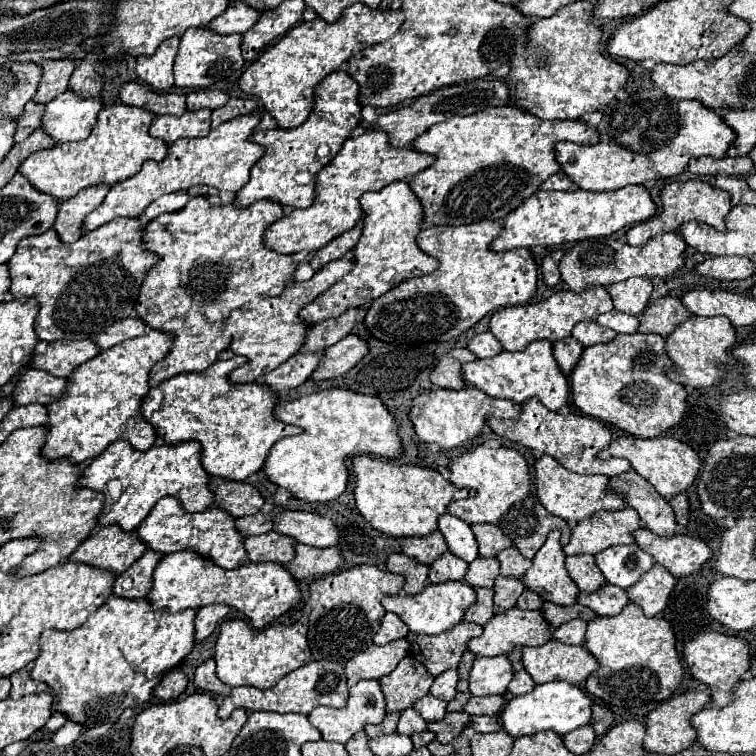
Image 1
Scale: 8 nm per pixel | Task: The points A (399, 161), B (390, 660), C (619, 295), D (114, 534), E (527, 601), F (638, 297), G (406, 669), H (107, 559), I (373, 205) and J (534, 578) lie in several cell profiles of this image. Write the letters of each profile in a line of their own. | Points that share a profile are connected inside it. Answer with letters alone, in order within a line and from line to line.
A
B
C F
D H
E
G
I
J

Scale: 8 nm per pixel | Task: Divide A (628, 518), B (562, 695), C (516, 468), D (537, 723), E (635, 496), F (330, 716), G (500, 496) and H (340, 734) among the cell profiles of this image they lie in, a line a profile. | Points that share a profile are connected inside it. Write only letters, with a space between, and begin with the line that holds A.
A
B D
C G
E
F H

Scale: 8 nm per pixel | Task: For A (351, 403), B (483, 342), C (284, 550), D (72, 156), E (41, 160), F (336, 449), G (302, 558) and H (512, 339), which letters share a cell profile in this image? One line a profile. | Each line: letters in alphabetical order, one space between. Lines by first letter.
A F
B
C
D E
G
H

